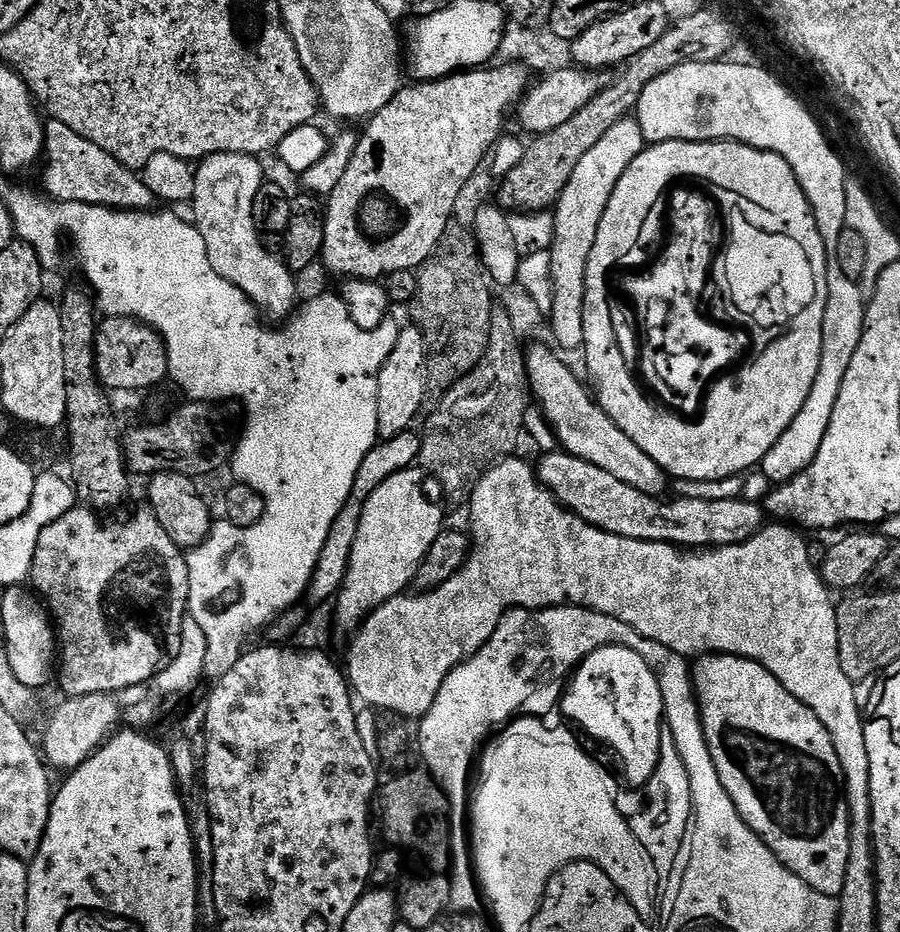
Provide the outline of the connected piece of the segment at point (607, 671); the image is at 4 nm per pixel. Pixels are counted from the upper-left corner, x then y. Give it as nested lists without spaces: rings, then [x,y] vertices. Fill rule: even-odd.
[[[604,645],[588,655],[577,667],[568,685],[572,692],[566,700],[566,712],[574,716],[572,724],[580,728],[588,727],[594,734],[610,740],[618,748],[616,758],[622,764],[623,779],[633,786],[653,780],[660,762],[660,742],[664,735],[664,703],[660,682],[642,656],[628,647]]]

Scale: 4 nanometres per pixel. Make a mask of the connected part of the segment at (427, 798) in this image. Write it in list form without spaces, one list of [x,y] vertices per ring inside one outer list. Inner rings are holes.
[[[405,770],[389,784],[381,783],[374,800],[374,816],[380,819],[380,828],[392,844],[401,844],[404,848],[416,848],[416,852],[429,864],[431,871],[444,874],[452,864],[454,845],[448,837],[448,804],[440,785],[432,773],[427,770],[412,772]]]

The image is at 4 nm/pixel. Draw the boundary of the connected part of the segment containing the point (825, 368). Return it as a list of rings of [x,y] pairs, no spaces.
[[[835,254],[829,255],[828,297],[822,318],[822,362],[818,378],[814,378],[814,386],[810,386],[810,398],[806,398],[802,410],[798,410],[794,422],[786,426],[782,438],[774,442],[758,465],[759,471],[764,471],[765,478],[772,480],[773,485],[793,480],[802,474],[802,470],[806,470],[806,466],[810,466],[810,462],[814,462],[814,454],[818,454],[822,438],[826,438],[830,414],[834,414],[834,402],[838,402],[838,390],[842,390],[842,378],[858,351],[858,342],[862,342],[867,313],[865,289],[857,281],[846,278],[846,274],[842,274],[842,266],[838,266],[838,258]]]

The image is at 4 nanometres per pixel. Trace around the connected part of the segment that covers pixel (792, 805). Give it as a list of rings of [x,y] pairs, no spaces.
[[[723,654],[701,656],[695,661],[692,668],[692,686],[696,690],[696,703],[700,706],[700,721],[704,727],[704,737],[710,746],[710,758],[714,758],[718,778],[722,778],[722,786],[726,786],[726,794],[730,794],[730,798],[734,802],[738,814],[746,822],[746,826],[750,826],[750,830],[754,830],[754,834],[758,834],[758,838],[776,855],[776,859],[780,861],[781,865],[790,869],[798,878],[802,878],[802,882],[806,882],[808,888],[821,892],[824,896],[839,897],[843,890],[843,882],[846,880],[846,862],[850,862],[852,823],[848,817],[848,795],[844,792],[844,771],[840,765],[838,750],[834,750],[834,742],[830,738],[826,726],[822,726],[822,722],[818,722],[818,714],[814,714],[814,710],[810,710],[810,706],[806,706],[801,700],[794,698],[794,694],[790,694],[790,690],[786,690],[786,686],[782,686],[782,682],[778,682],[778,678],[774,678],[774,674],[770,674],[770,670],[766,670],[761,664],[750,658]]]

